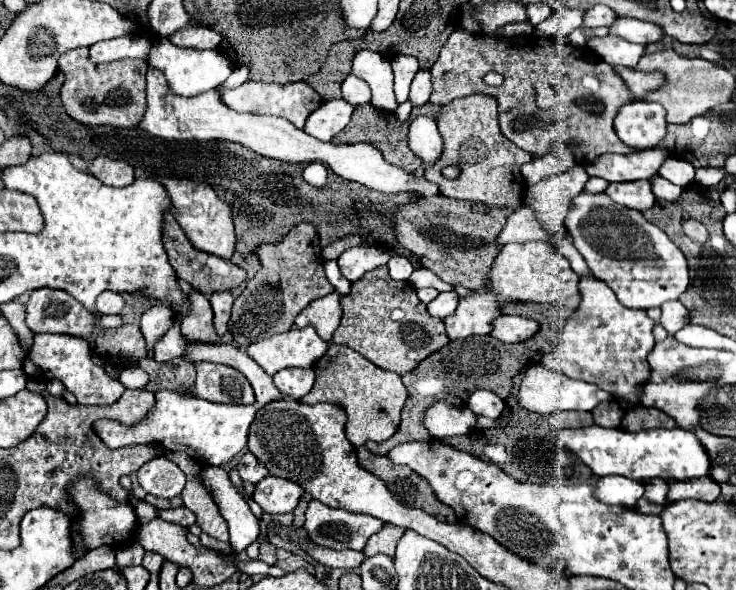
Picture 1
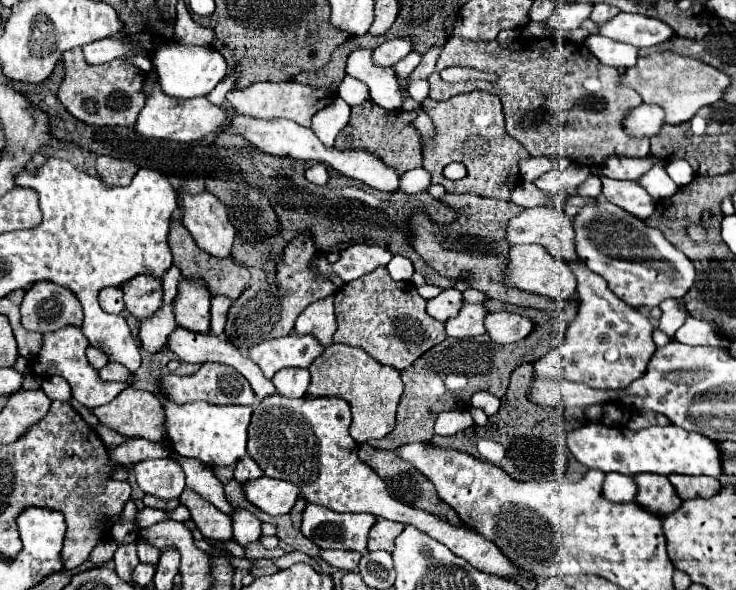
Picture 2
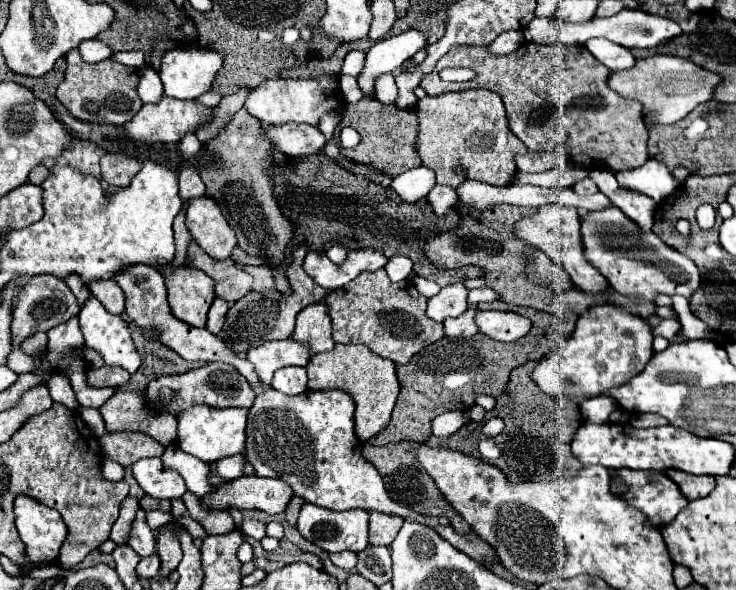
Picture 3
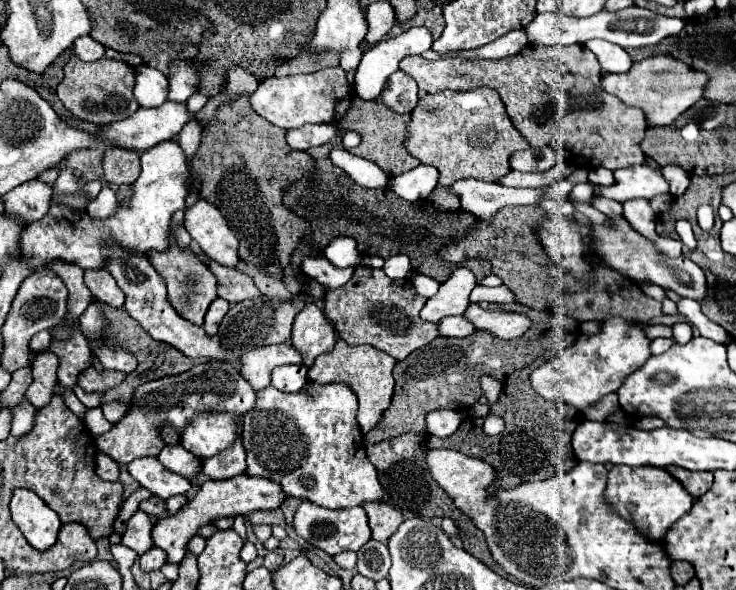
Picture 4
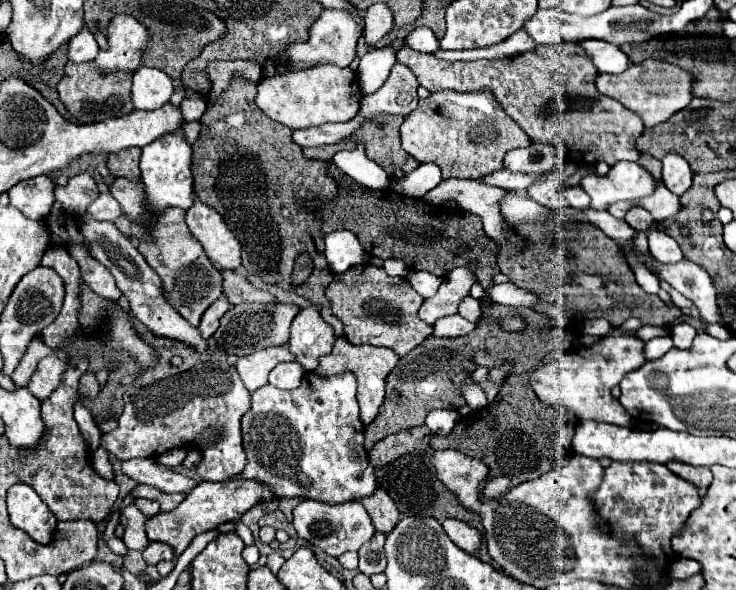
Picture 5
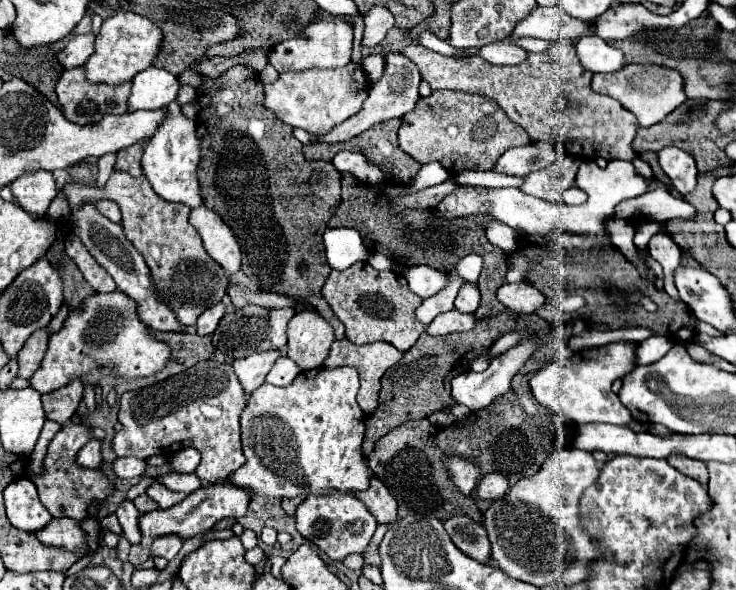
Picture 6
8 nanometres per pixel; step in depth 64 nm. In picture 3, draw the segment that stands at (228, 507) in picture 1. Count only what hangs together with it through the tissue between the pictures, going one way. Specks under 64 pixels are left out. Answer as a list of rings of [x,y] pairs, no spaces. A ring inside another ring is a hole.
[[[244,518],[244,522],[242,522],[242,534],[252,536],[256,540],[262,540],[266,536],[266,526],[262,522],[258,522],[258,520],[246,520]]]

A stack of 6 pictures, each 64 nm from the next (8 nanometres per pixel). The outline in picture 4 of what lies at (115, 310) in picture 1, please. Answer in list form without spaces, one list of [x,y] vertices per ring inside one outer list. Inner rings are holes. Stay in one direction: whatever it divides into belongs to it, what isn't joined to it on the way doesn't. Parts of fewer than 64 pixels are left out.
[[[104,268],[86,270],[84,280],[94,298],[98,298],[110,306],[116,306],[116,308],[124,304],[124,292],[118,288],[116,280],[108,274],[108,270],[104,270]]]

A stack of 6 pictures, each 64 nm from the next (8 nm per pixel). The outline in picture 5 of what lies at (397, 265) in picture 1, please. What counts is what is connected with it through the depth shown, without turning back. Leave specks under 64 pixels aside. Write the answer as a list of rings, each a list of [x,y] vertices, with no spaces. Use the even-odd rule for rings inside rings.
[[[390,258],[390,260],[384,262],[384,270],[386,270],[390,276],[406,276],[406,272],[408,272],[406,264],[404,264],[402,260],[394,260],[394,258]]]

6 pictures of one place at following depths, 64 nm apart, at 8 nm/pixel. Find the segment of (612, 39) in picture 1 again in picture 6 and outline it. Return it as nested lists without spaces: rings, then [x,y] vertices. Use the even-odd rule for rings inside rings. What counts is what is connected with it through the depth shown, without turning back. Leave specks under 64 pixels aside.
[[[598,36],[580,38],[576,44],[576,56],[580,56],[584,70],[590,72],[616,72],[624,66],[624,54]]]

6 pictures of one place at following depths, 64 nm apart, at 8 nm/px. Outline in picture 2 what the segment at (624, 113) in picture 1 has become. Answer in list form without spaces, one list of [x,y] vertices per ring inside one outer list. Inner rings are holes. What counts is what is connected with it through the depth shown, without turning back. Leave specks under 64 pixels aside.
[[[642,104],[634,108],[624,118],[624,126],[632,136],[656,134],[662,124],[664,124],[664,110],[660,106],[650,106],[650,104]]]

